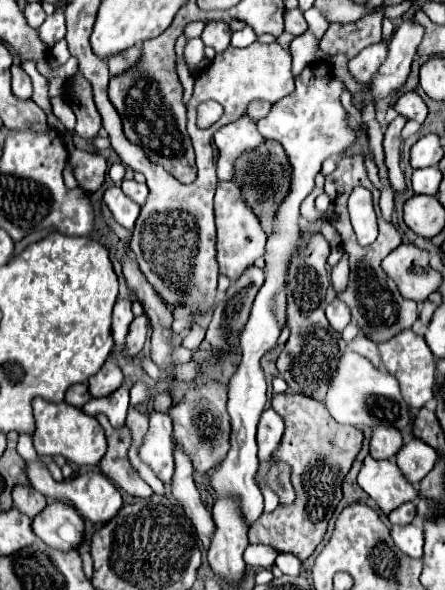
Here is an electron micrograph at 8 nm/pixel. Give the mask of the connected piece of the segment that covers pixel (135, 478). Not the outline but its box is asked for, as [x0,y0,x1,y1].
[96,413,152,497]

